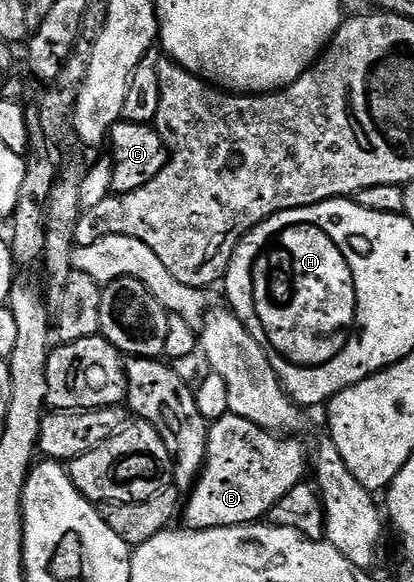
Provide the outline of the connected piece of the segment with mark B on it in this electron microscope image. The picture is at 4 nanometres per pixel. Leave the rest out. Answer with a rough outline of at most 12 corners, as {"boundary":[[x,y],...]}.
{"boundary":[[226,413],[182,507],[189,531],[263,520],[310,451]]}

